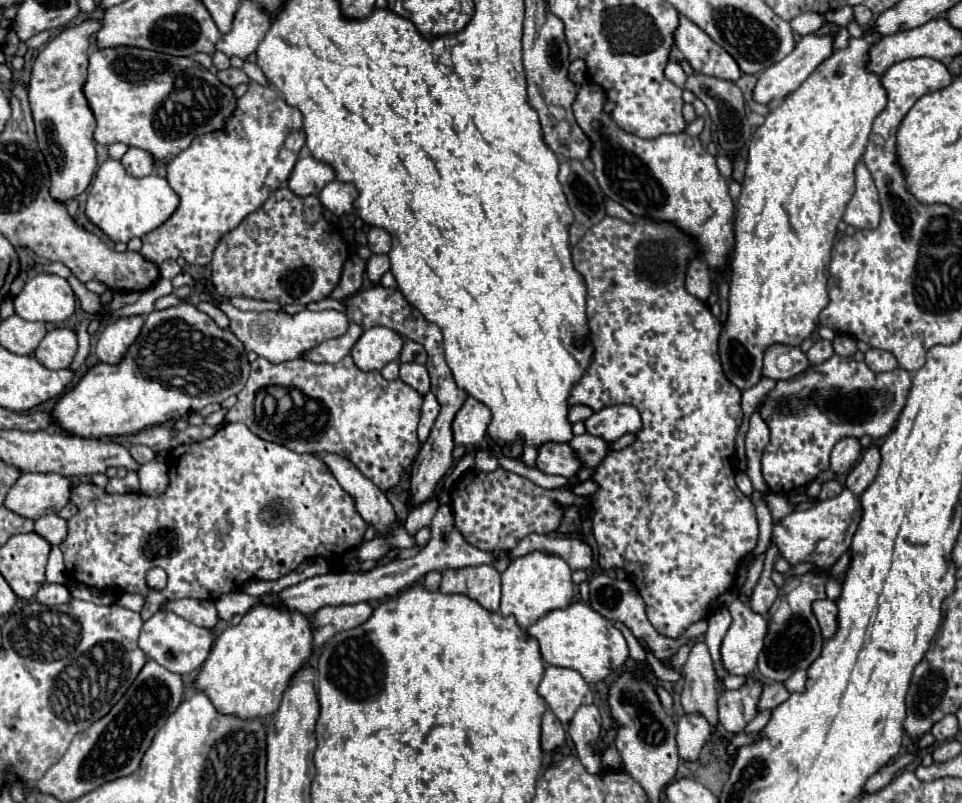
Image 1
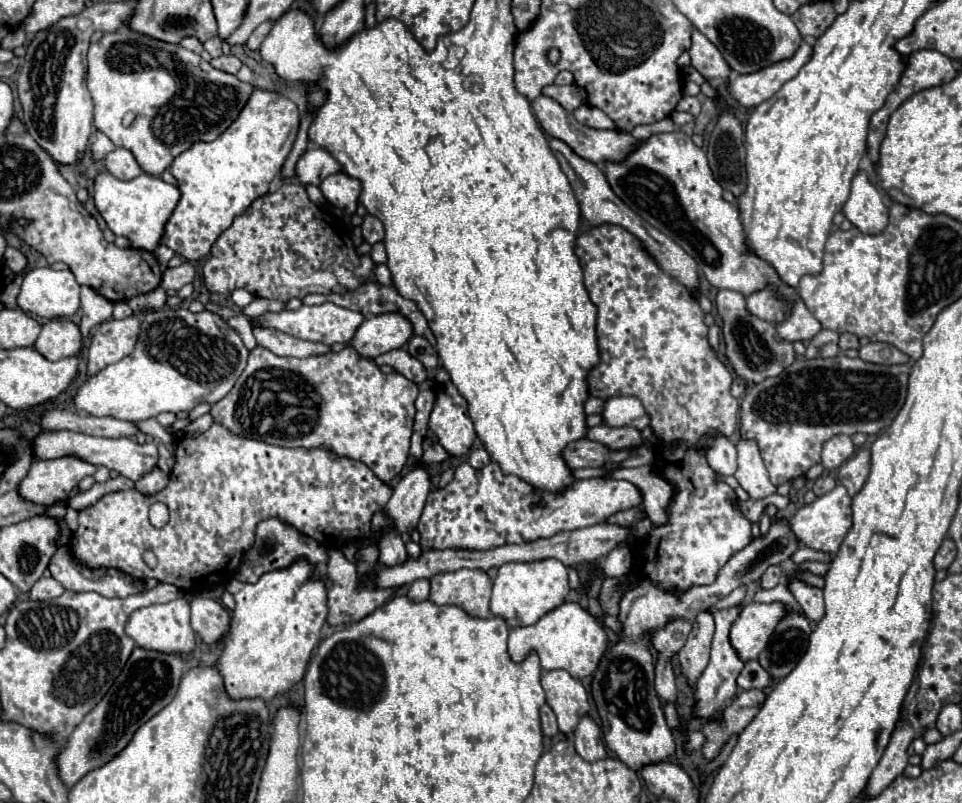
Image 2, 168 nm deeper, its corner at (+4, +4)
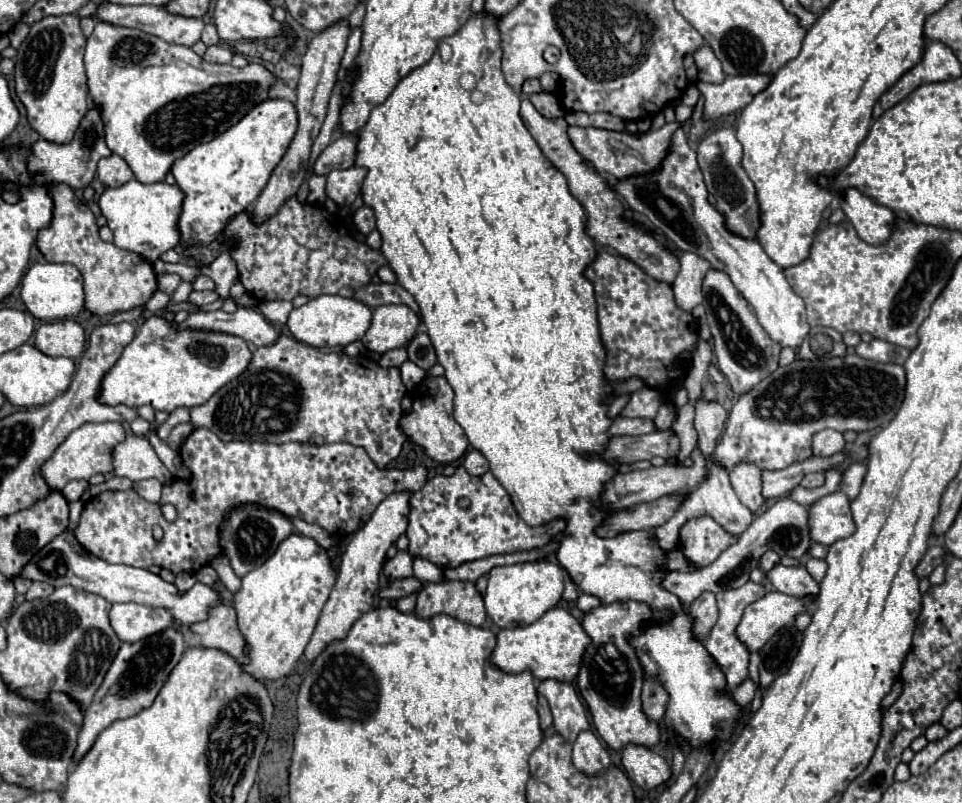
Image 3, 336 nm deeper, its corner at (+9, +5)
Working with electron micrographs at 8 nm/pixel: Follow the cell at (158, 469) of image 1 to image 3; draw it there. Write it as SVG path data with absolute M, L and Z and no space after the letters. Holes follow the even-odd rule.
M145 479L145 481L133 483L133 489L135 489L143 499L155 503L155 501L159 501L159 497L161 497L163 485L161 485L157 479Z

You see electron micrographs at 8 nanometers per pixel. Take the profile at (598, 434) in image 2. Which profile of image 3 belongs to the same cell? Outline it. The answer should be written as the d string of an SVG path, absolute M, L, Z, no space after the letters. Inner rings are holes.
M617 417L613 421L613 425L609 427L609 435L645 435L645 433L651 433L655 431L653 427L653 421L647 421L647 419L627 419L627 417Z

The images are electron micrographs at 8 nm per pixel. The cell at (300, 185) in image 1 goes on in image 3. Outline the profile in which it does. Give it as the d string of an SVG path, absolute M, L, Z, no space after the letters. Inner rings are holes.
M355 135L335 139L317 157L317 161L313 165L313 173L315 175L327 175L333 169L349 169L355 161L355 145L357 145Z

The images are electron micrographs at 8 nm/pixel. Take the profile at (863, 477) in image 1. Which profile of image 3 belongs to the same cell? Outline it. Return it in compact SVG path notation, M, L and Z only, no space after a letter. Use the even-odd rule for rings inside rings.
M853 461L845 471L843 471L843 479L841 479L841 485L839 489L849 497L849 499L855 499L859 489L861 489L861 483L863 483L863 477L865 477L865 471L867 471L867 465L861 463L861 461Z

